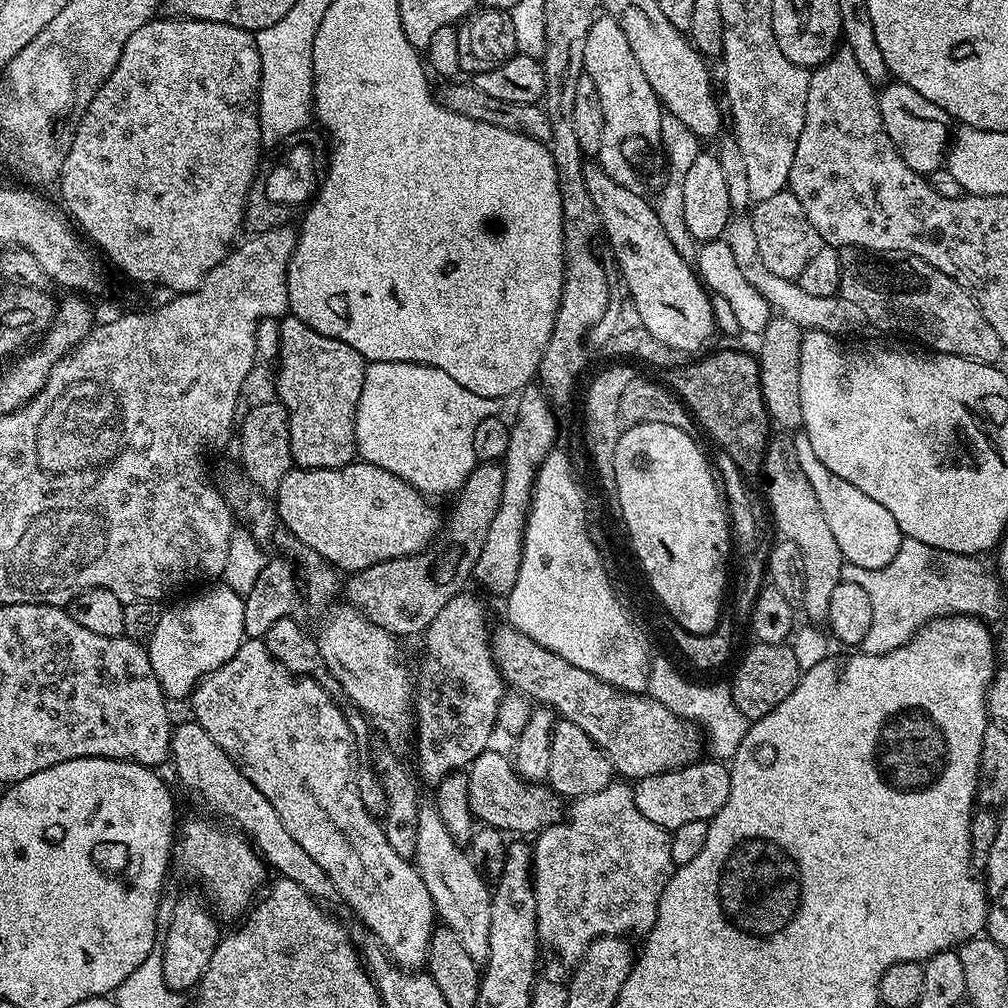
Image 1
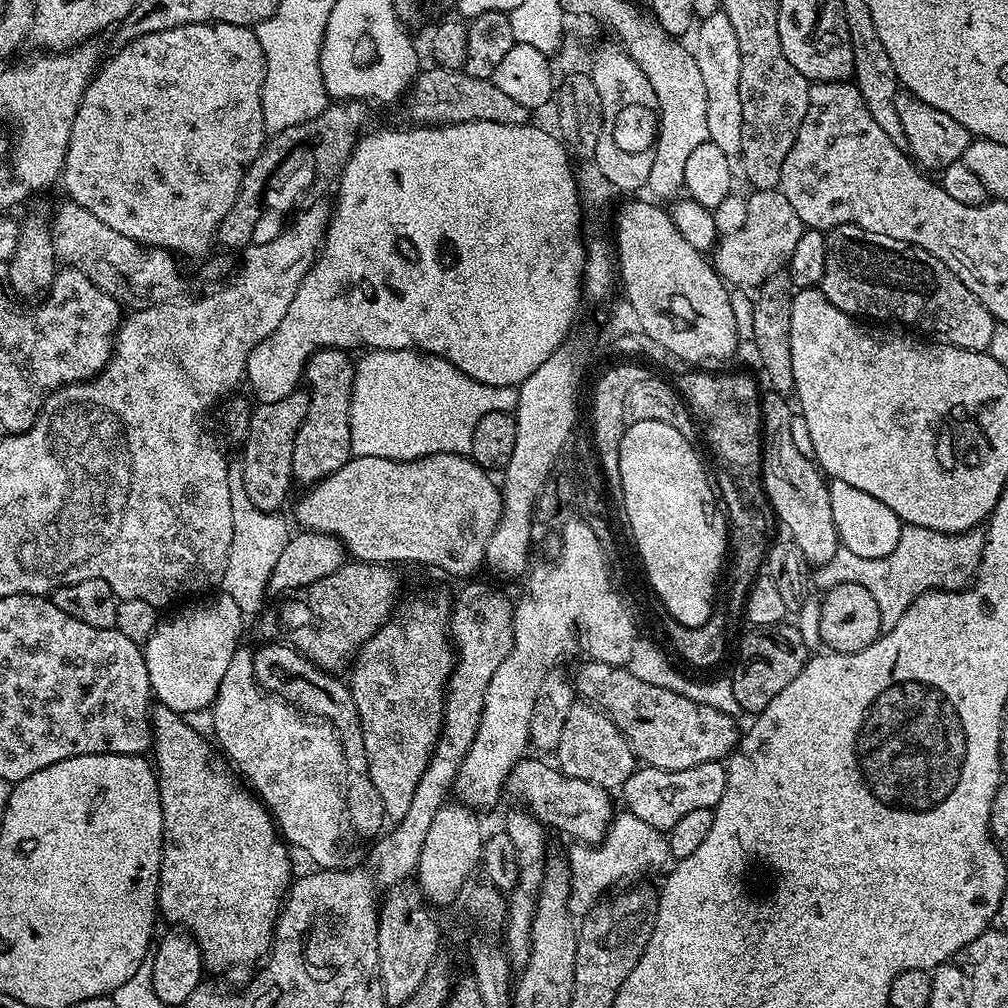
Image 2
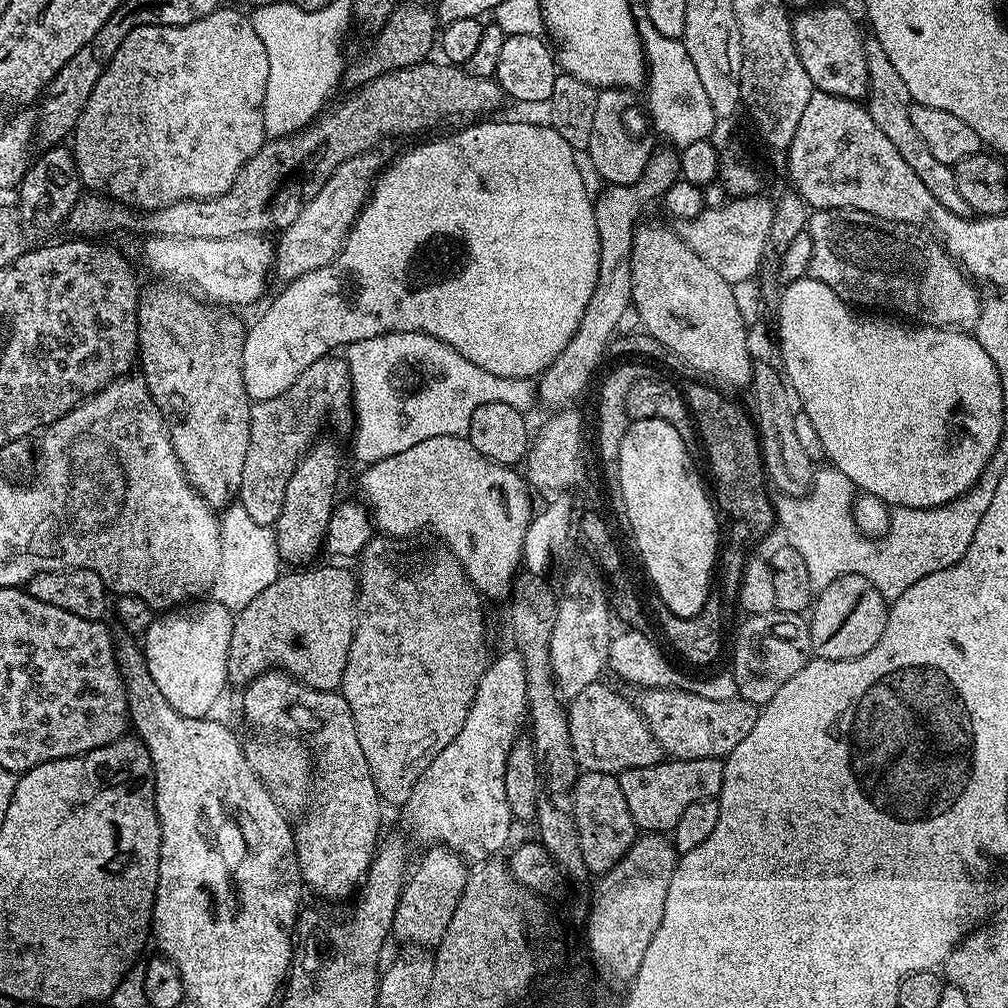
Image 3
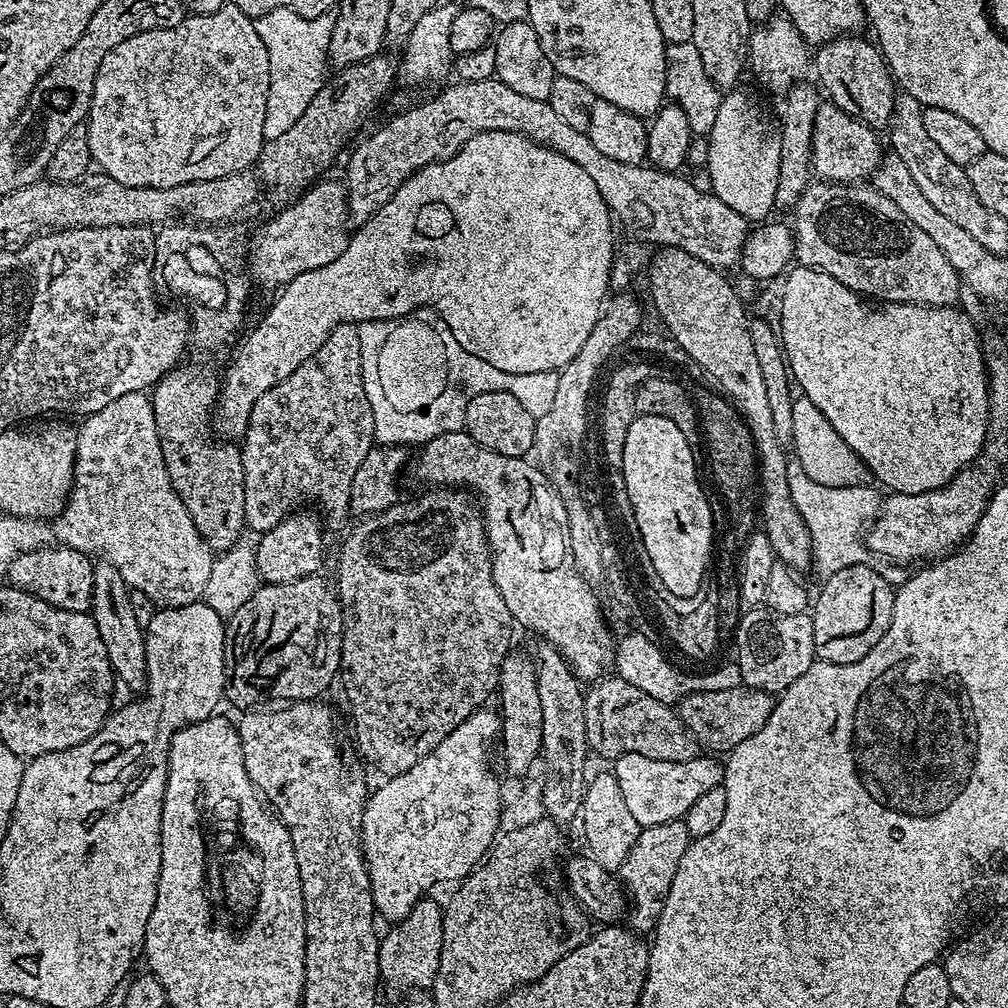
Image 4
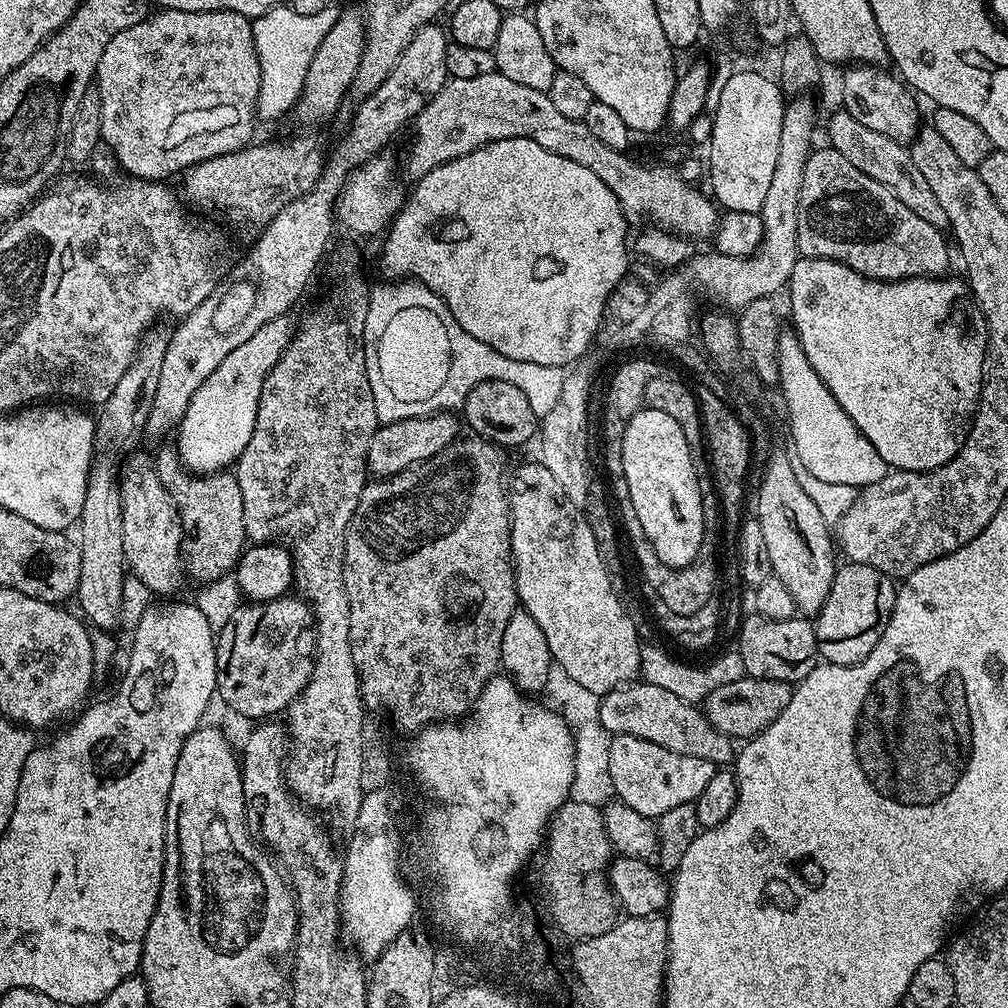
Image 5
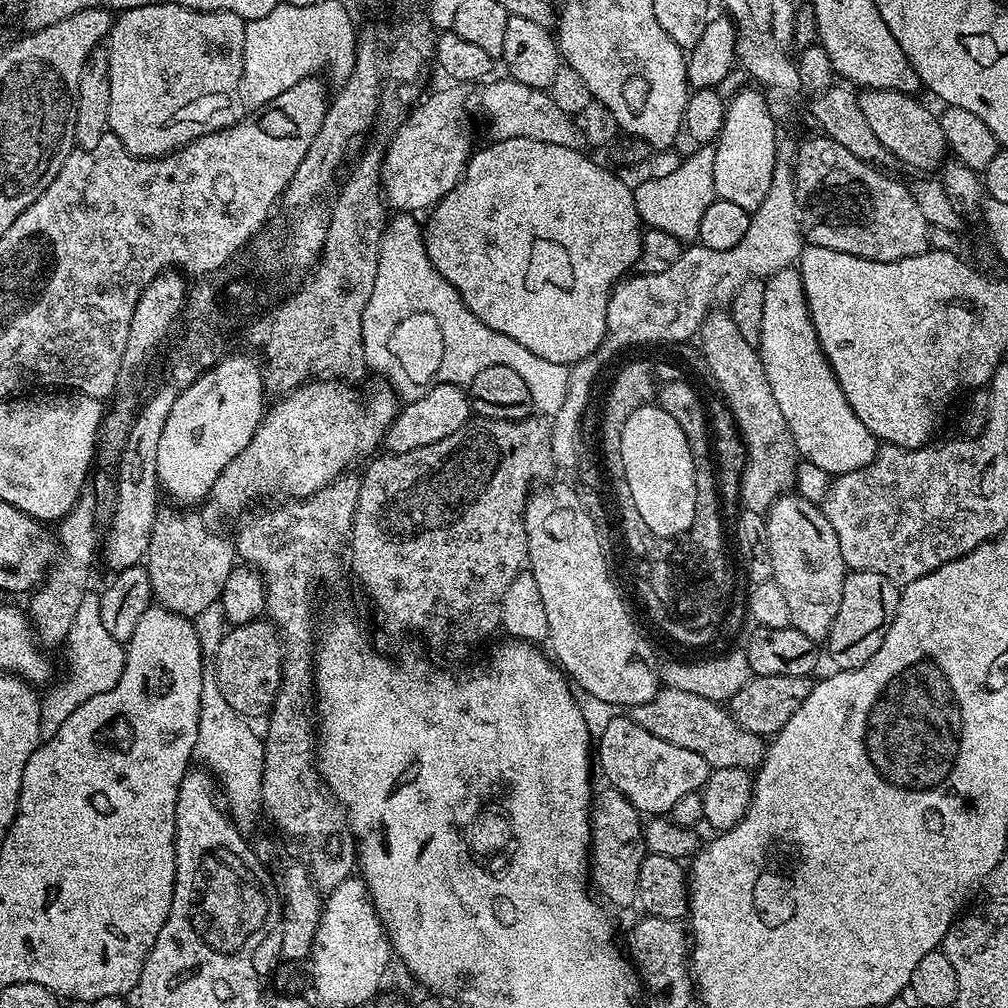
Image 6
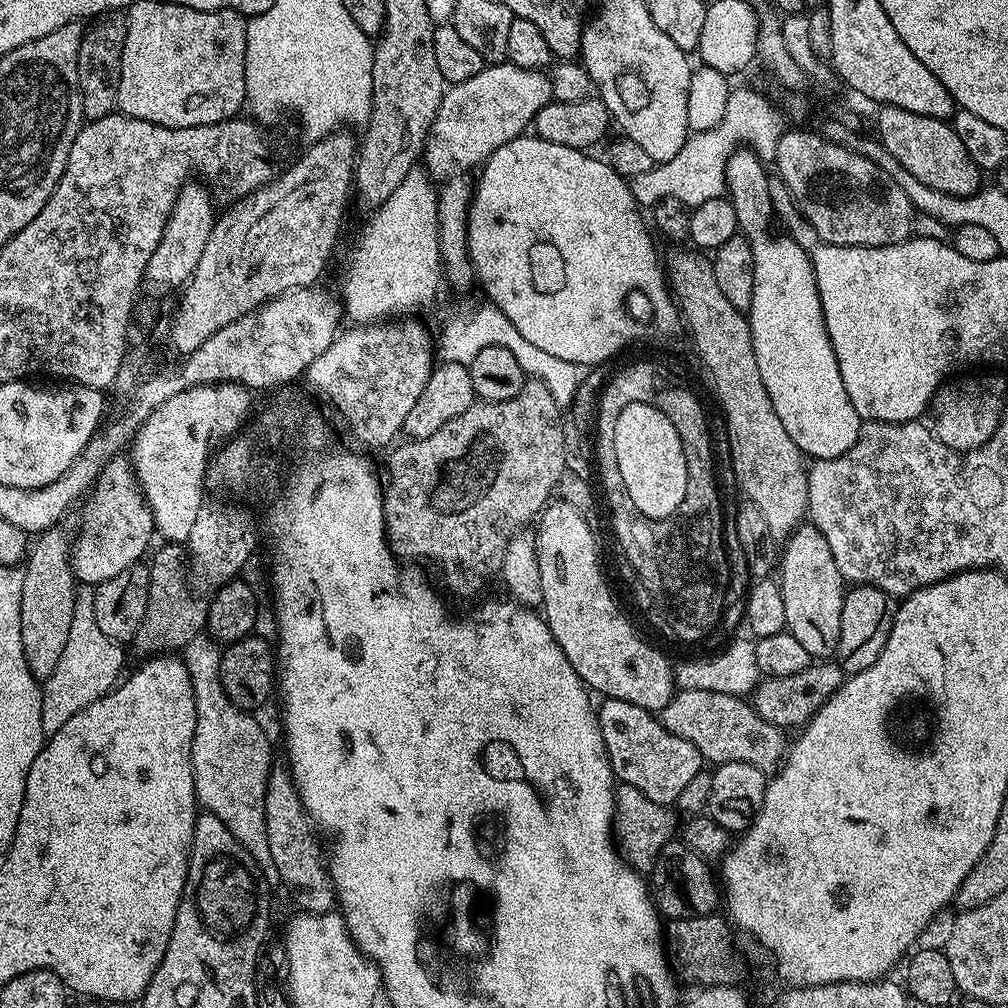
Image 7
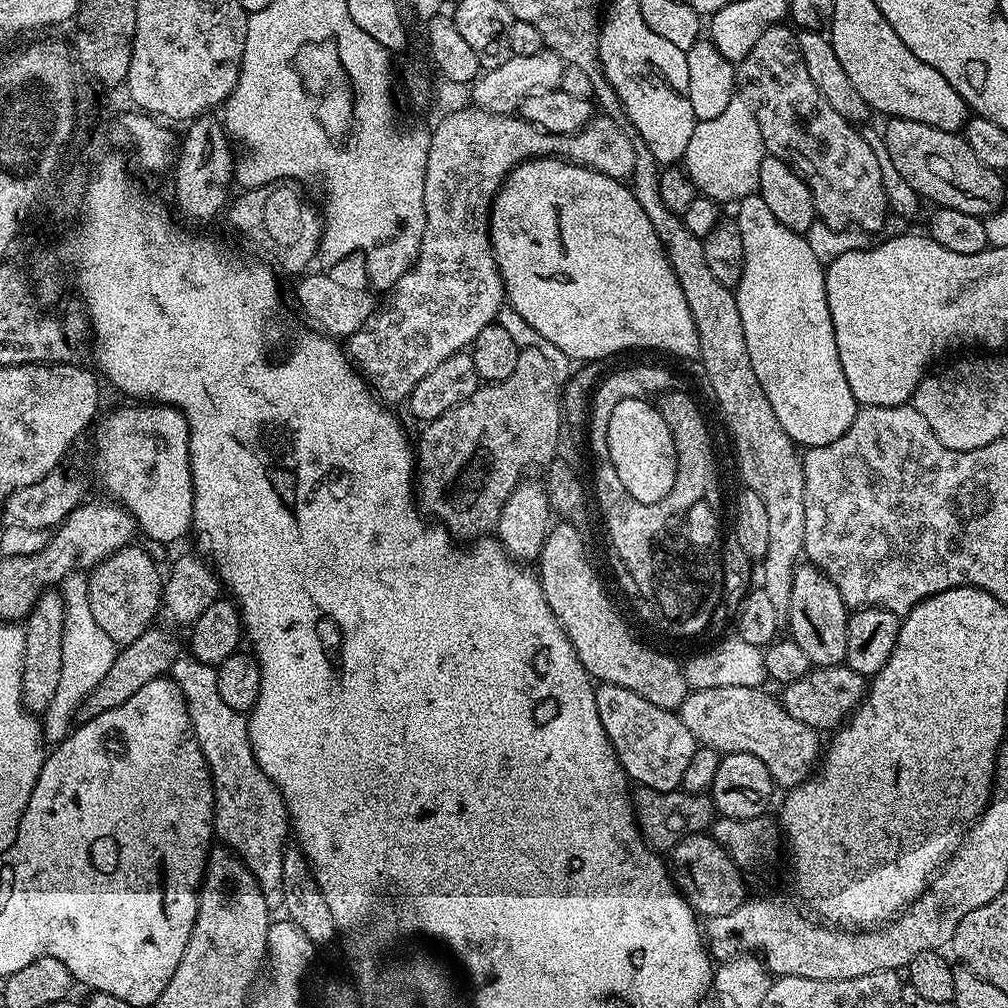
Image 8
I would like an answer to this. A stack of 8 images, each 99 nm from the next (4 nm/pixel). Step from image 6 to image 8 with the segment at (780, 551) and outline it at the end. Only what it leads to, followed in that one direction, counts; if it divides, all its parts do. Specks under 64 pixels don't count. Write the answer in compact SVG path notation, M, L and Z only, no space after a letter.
M804 562L797 567L794 574L794 584L790 590L790 602L786 613L786 628L789 628L790 639L798 642L798 647L806 653L809 665L825 668L835 664L844 663L846 658L846 626L850 609L847 604L842 602L842 594L838 594L838 586L830 582L830 578L824 572L821 572L815 564Z

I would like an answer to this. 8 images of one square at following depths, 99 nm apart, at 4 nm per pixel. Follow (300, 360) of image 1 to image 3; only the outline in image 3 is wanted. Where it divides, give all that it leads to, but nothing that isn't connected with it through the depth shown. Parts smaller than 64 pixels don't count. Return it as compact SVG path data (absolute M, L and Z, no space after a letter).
M317 439L316 443L301 456L294 474L290 474L290 482L286 482L286 498L282 498L282 510L275 522L276 549L280 551L281 561L296 566L299 560L308 560L324 546L324 535L332 517L332 510L338 503L336 483L340 480L340 452L332 440Z

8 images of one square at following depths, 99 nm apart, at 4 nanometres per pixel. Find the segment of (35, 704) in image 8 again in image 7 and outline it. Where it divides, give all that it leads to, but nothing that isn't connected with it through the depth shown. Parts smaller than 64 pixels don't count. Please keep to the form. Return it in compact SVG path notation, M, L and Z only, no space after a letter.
M63 523L53 525L35 537L23 565L22 578L22 650L26 654L26 666L30 666L30 674L41 682L54 674L54 666L62 659L62 649L66 646L66 638L70 634L70 621L74 619L74 602L78 581L72 573L72 541L73 533L64 529Z

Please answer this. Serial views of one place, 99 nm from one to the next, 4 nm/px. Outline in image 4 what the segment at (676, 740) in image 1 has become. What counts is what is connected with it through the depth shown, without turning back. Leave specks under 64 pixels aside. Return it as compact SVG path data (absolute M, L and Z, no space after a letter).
M743 686L730 690L691 692L679 701L678 715L701 749L712 754L727 754L734 746L738 746L738 742L746 742L750 734L758 734L758 730L766 726L773 703L773 693Z

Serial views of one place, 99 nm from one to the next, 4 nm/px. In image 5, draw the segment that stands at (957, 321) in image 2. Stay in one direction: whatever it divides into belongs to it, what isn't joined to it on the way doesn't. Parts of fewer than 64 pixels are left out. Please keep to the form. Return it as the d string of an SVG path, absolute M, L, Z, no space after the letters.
M830 146L823 147L817 147L808 155L806 174L802 174L802 194L798 198L798 246L801 253L842 262L850 266L850 270L871 280L906 280L910 276L943 277L948 268L949 241L945 233L930 226L926 218L918 218L910 206L898 202L898 198L894 198L894 194L890 194L882 182L866 178L866 174L850 166L842 154Z

